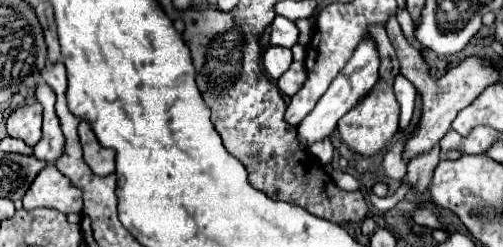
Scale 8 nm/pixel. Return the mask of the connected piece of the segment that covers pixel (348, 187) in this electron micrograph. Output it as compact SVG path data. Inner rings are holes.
M339 169L334 170L332 180L338 187L346 191L356 191L360 187L358 180L353 175Z

